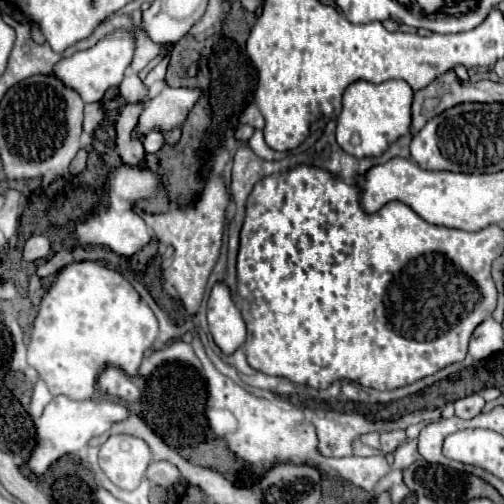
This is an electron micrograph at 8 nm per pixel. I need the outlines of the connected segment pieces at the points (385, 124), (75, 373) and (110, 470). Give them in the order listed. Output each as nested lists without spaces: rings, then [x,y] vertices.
[[[388,80],[382,84],[354,82],[346,88],[342,100],[342,112],[338,116],[336,140],[344,152],[366,158],[384,154],[398,138],[410,132],[412,126],[412,88],[404,80]]]
[[[72,262],[58,272],[52,288],[40,302],[28,344],[28,364],[38,372],[54,396],[64,394],[72,400],[88,400],[94,396],[98,374],[108,364],[122,368],[128,376],[136,376],[144,352],[152,348],[156,336],[158,320],[152,308],[140,298],[140,294],[122,274],[96,262]]]
[[[120,434],[110,436],[100,448],[100,468],[120,488],[134,490],[150,464],[150,448],[142,438]]]

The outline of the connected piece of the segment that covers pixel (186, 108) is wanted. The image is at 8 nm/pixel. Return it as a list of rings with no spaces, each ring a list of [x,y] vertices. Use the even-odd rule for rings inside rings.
[[[170,88],[148,100],[140,114],[134,136],[142,138],[146,152],[158,152],[164,146],[164,132],[182,126],[192,106],[200,100],[200,88]]]

